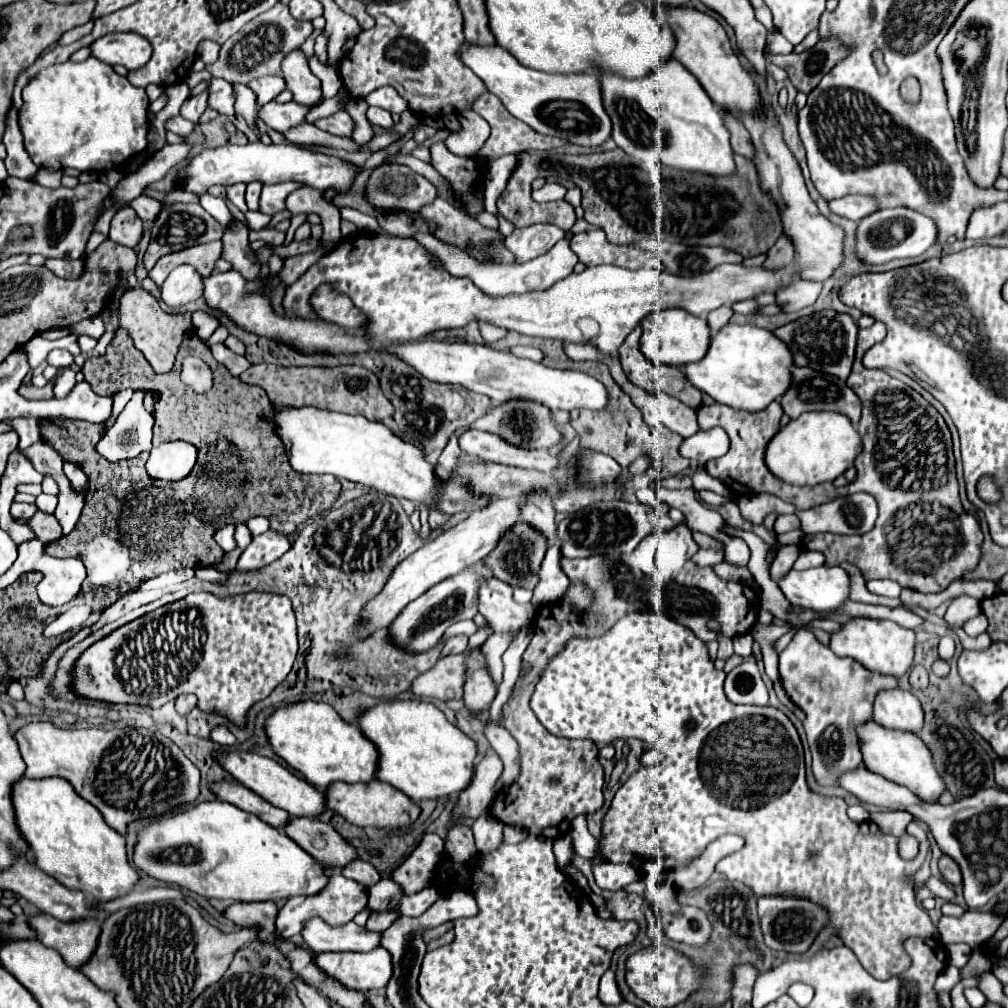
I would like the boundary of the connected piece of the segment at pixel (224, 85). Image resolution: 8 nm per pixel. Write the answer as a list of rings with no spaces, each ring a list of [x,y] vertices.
[[[213,77],[209,81],[209,107],[223,113],[223,115],[235,115],[233,111],[233,103],[235,103],[235,95],[233,95],[233,87],[229,81],[225,79],[217,79]]]

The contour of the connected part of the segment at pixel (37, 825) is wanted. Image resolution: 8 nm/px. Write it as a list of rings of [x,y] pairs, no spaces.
[[[25,777],[13,789],[17,827],[29,843],[35,863],[61,885],[107,903],[117,899],[119,891],[131,891],[139,883],[137,869],[127,861],[125,837],[109,829],[101,813],[79,797],[65,779],[49,777],[37,781]]]

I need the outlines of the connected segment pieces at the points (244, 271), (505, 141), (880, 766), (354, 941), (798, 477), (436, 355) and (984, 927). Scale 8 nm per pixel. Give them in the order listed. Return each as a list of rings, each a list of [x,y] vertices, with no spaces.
[[[231,219],[231,225],[223,231],[223,253],[221,259],[229,261],[233,269],[241,271],[241,275],[249,281],[259,281],[259,267],[253,251],[249,251],[249,231],[239,219]]]
[[[485,93],[481,95],[471,109],[479,113],[490,125],[491,133],[489,139],[485,141],[485,145],[475,153],[477,159],[481,161],[491,161],[503,155],[511,155],[511,153],[521,153],[521,151],[547,151],[551,147],[563,147],[567,141],[561,141],[559,137],[549,137],[549,135],[539,135],[537,131],[533,131],[529,125],[525,125],[523,121],[519,121],[517,117],[513,117],[505,105],[501,105],[499,97],[493,97],[493,93]]]
[[[869,721],[869,725],[865,725],[865,731],[861,729],[861,753],[863,753],[863,763],[869,771],[873,771],[897,785],[907,787],[909,791],[913,791],[917,797],[921,797],[927,803],[939,803],[941,793],[947,791],[945,779],[935,769],[929,747],[913,733],[885,729],[885,727],[877,725],[875,721]]]
[[[321,919],[307,921],[303,929],[305,945],[317,953],[323,951],[371,951],[381,947],[383,933],[367,931],[353,921],[341,927],[329,927]]]
[[[811,411],[803,413],[785,425],[765,451],[765,463],[777,477],[793,485],[817,485],[823,481],[835,481],[843,475],[861,451],[861,435],[849,417],[837,411]]]
[[[419,341],[405,345],[389,345],[389,351],[397,353],[405,363],[413,365],[423,377],[429,381],[455,383],[463,385],[475,393],[487,395],[495,403],[503,405],[507,401],[533,401],[545,405],[549,411],[573,411],[573,409],[589,409],[603,411],[609,405],[609,393],[601,381],[595,377],[569,371],[569,369],[553,369],[543,363],[531,359],[519,359],[507,351],[497,351],[487,345],[475,343],[447,343],[447,341]]]
[[[965,911],[959,919],[943,915],[937,923],[937,931],[945,945],[967,943],[977,949],[1003,925],[1005,919],[1007,915],[995,915],[989,911]]]

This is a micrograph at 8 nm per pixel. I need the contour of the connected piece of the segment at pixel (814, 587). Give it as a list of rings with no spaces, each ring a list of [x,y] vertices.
[[[815,567],[809,571],[791,571],[783,581],[779,581],[783,595],[793,605],[809,607],[813,611],[837,611],[849,601],[851,581],[841,567]]]

